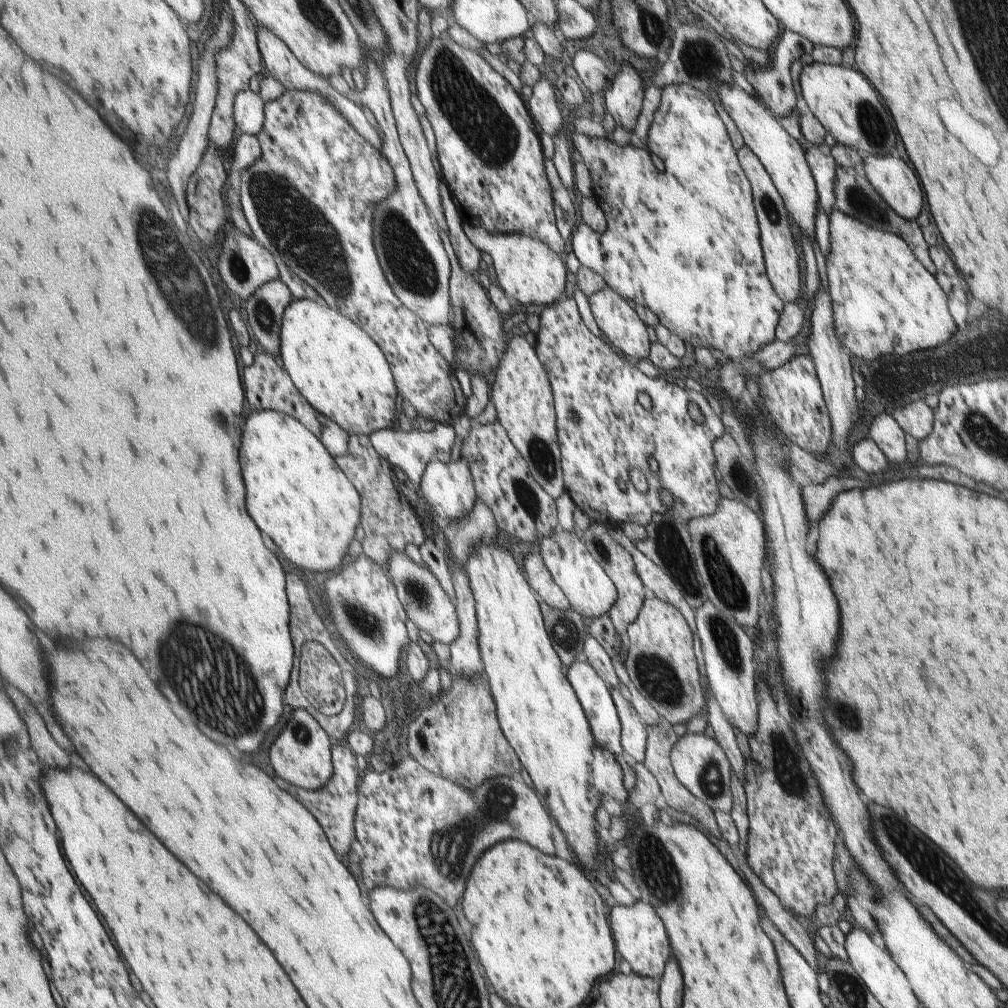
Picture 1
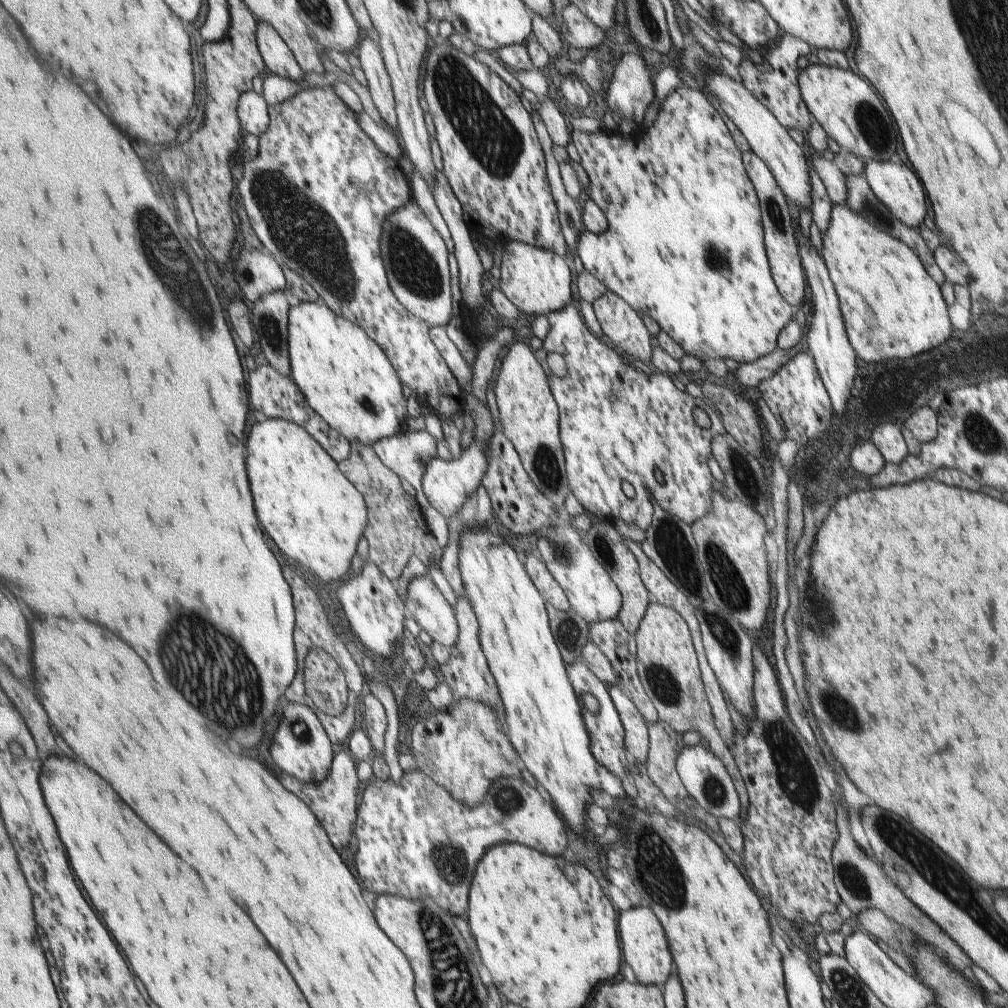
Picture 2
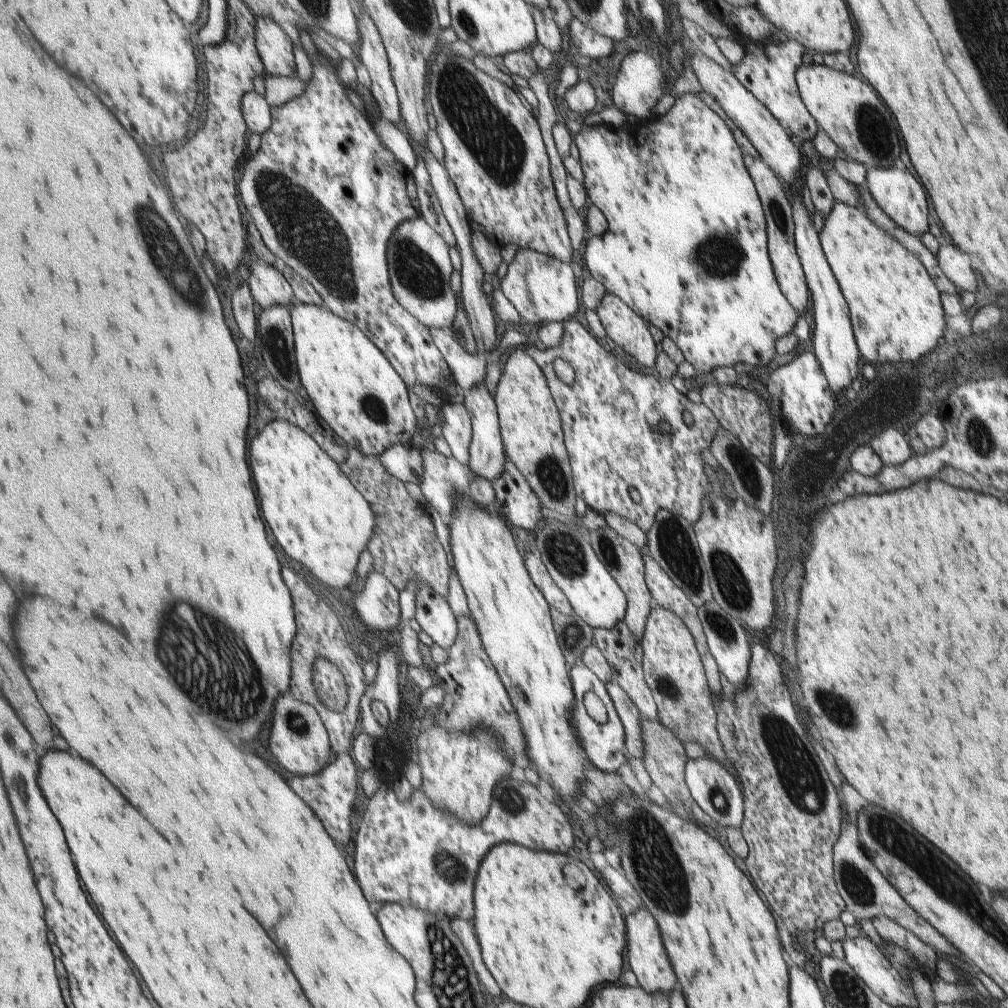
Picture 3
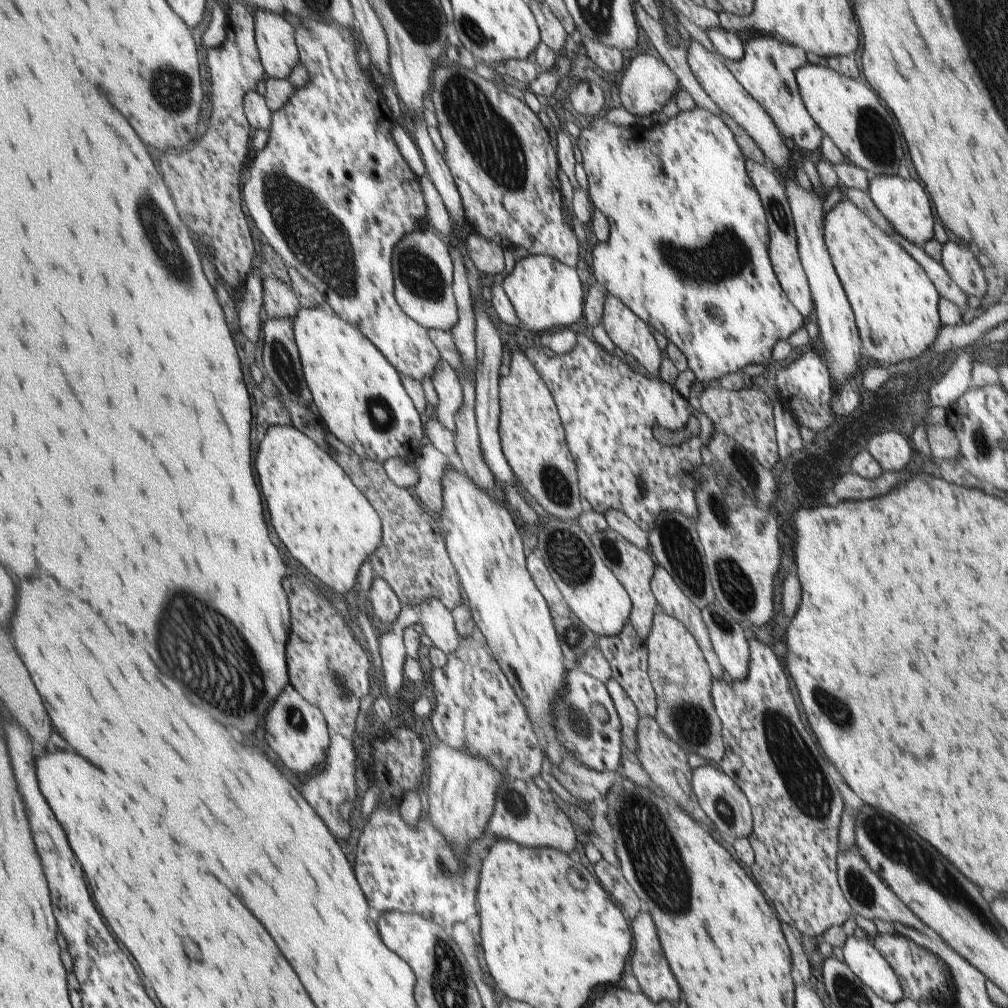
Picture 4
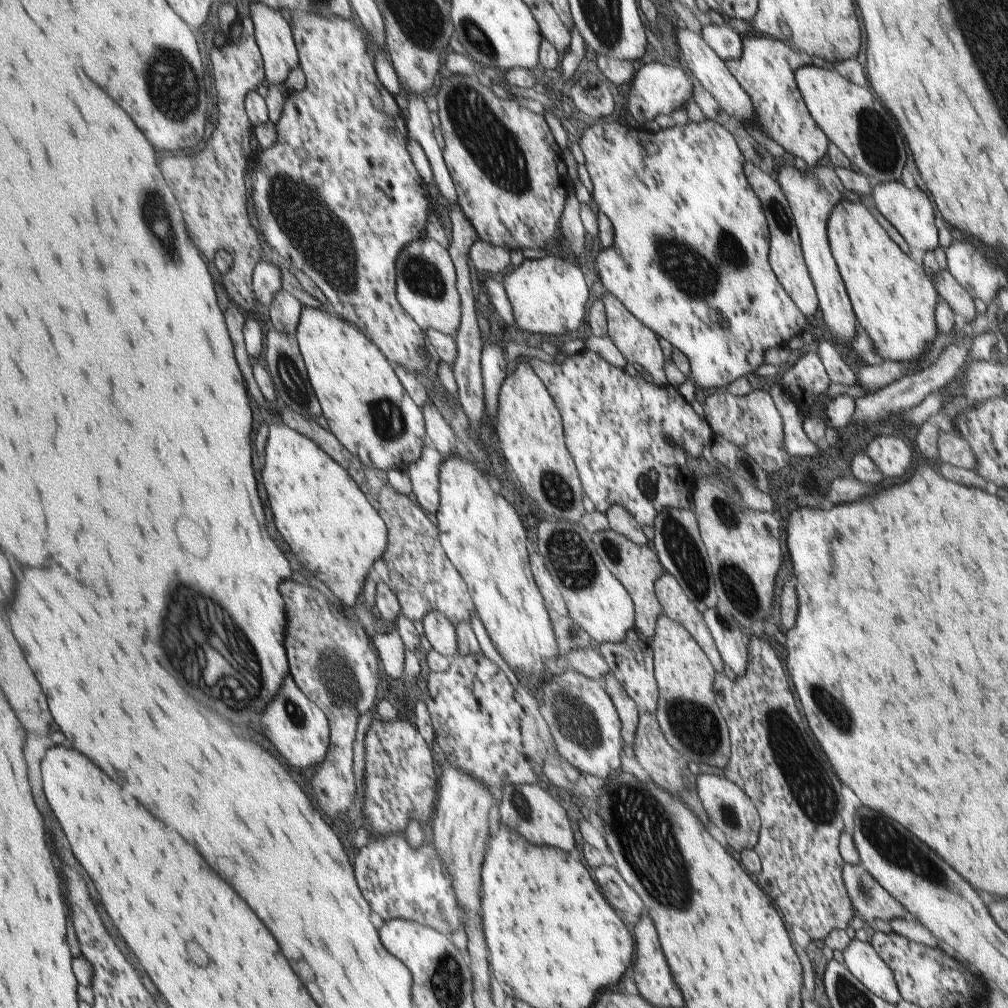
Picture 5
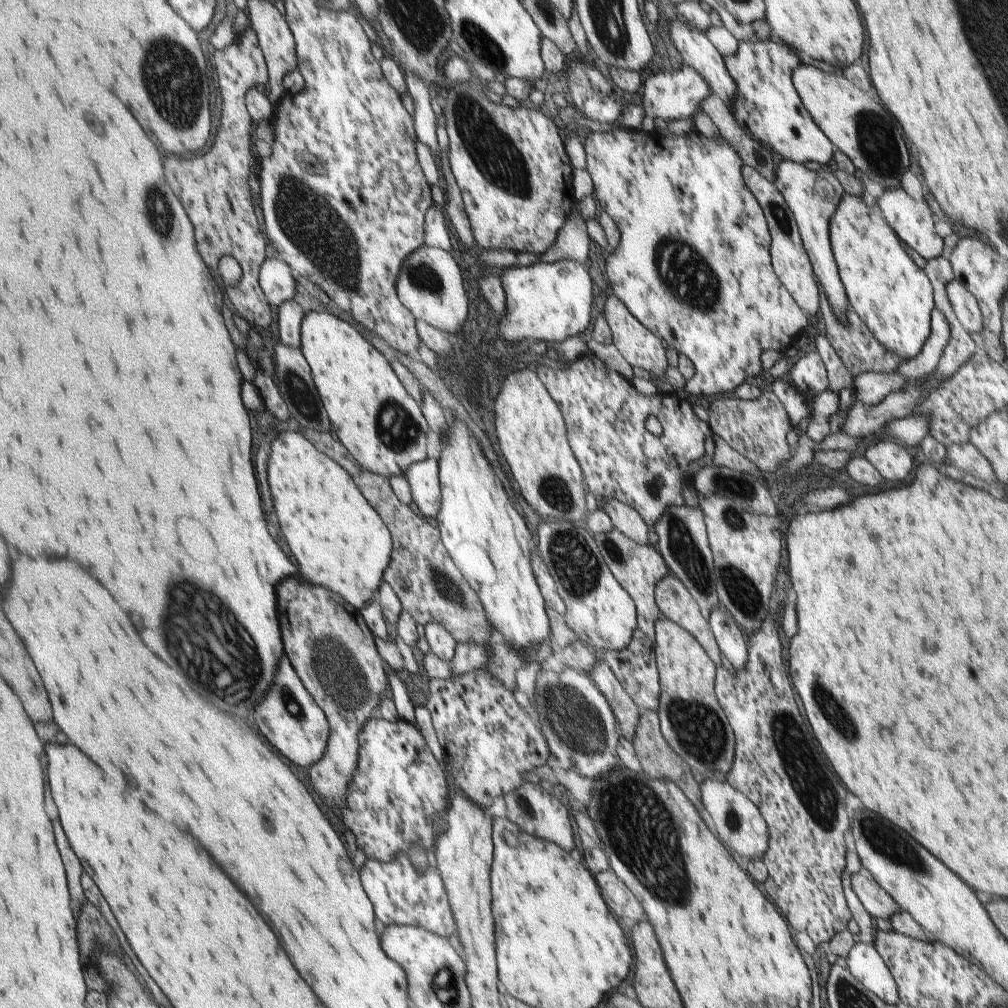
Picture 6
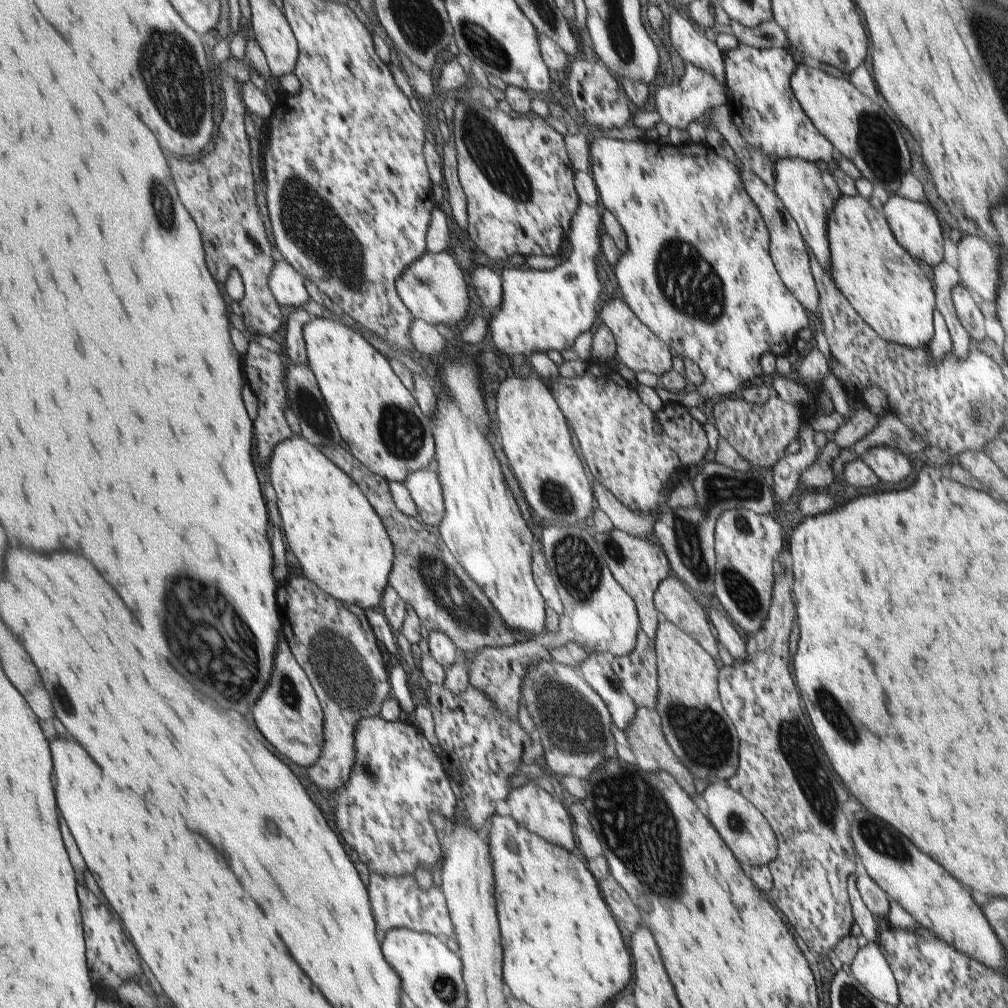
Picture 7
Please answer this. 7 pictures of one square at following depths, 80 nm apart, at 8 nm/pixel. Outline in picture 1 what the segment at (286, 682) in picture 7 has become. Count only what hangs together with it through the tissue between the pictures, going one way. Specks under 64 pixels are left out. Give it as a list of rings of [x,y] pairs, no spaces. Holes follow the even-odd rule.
[[[294,709],[282,733],[271,748],[271,762],[275,772],[309,791],[323,788],[332,779],[334,768],[334,742],[315,715],[307,709]]]

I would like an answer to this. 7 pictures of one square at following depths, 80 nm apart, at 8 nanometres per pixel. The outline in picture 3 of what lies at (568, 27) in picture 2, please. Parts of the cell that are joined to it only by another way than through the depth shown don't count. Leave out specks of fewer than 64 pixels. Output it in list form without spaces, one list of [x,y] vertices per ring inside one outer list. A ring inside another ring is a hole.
[[[574,16],[569,28],[572,48],[589,59],[601,60],[613,52],[612,40],[601,36]]]

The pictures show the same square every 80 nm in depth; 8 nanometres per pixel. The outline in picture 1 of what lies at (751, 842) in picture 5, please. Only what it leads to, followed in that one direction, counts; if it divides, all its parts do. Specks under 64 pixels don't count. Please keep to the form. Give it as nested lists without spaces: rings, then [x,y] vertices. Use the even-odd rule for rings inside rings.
[[[685,733],[672,746],[669,756],[674,775],[697,800],[705,803],[712,811],[729,813],[732,810],[731,765],[715,739],[707,738],[703,733]]]

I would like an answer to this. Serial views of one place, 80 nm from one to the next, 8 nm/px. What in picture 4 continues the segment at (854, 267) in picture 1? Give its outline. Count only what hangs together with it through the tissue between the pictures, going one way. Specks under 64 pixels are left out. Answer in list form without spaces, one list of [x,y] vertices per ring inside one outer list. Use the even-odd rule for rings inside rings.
[[[852,201],[834,204],[825,212],[822,223],[826,249],[860,329],[865,362],[882,366],[921,356],[939,328],[939,296],[925,271]]]

